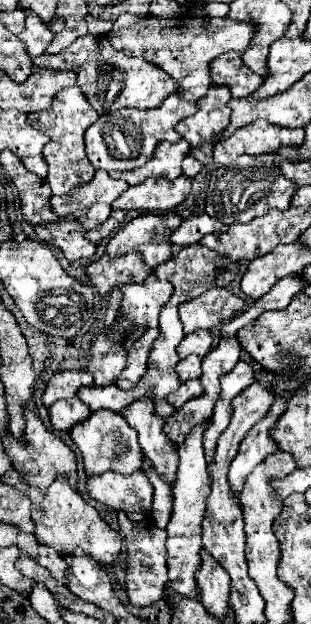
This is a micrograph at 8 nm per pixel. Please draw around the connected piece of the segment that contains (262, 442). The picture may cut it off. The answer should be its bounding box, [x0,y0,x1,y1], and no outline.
[228,396,288,494]

